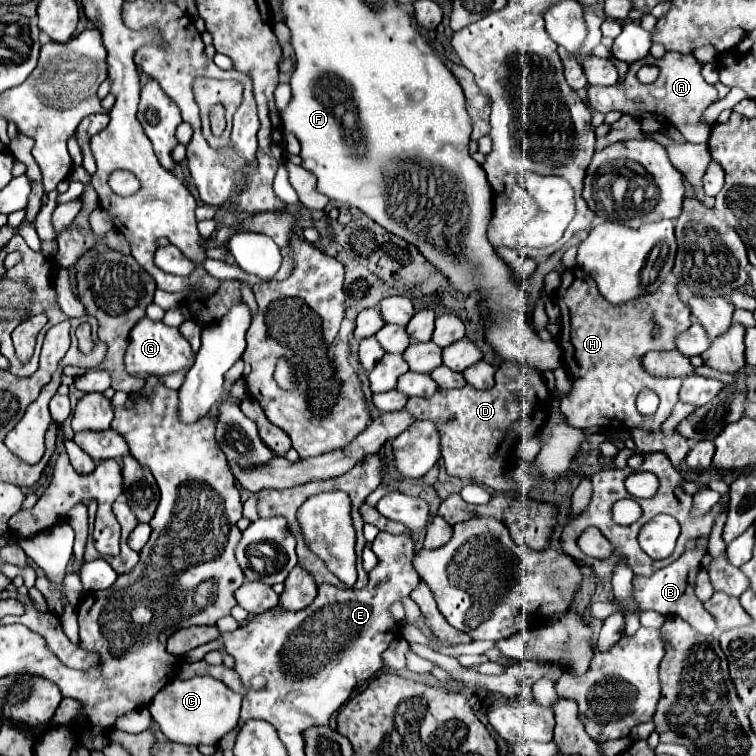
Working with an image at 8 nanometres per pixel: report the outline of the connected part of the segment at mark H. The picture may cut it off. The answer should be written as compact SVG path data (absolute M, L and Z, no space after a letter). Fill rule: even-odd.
M580 267L566 269L556 291L560 307L560 347L564 351L564 367L574 377L572 391L560 401L562 413L574 427L624 427L662 431L662 423L670 417L678 403L682 379L658 378L642 371L642 355L650 349L676 349L674 339L690 327L690 309L680 301L676 285L662 283L658 291L640 299L612 305L596 289L596 283ZM642 389L650 389L660 397L654 415L640 415L636 397Z

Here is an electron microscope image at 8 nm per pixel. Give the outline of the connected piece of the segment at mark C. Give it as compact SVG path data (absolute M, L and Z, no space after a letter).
M212 677L172 679L148 705L160 731L174 743L182 745L216 745L228 731L238 725L242 697Z

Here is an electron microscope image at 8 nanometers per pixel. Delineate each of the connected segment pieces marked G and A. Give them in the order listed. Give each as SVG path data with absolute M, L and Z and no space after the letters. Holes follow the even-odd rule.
M142 317L136 325L134 331L130 331L130 345L124 357L126 371L130 375L172 375L184 369L190 369L194 365L196 353L192 351L190 343L180 335L176 327L168 327L162 321L152 321L148 317Z
M668 51L664 57L656 59L648 55L646 59L640 59L628 67L628 73L622 83L610 85L610 87L588 87L588 105L594 111L600 111L602 115L610 111L618 111L622 115L630 115L634 119L642 117L654 117L662 125L674 125L678 131L690 141L690 143L708 143L710 125L704 121L704 111L718 101L718 91L708 85L700 73L700 63L694 59L694 55L684 55L676 51ZM642 65L656 65L660 69L660 77L652 85L642 85L636 79L636 71Z

